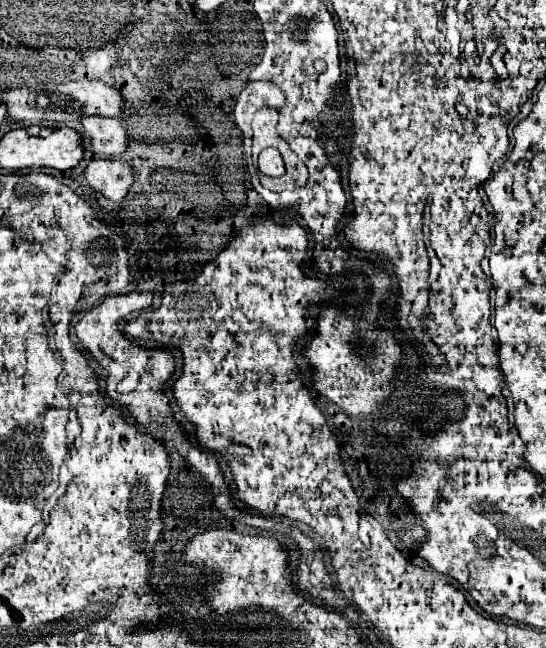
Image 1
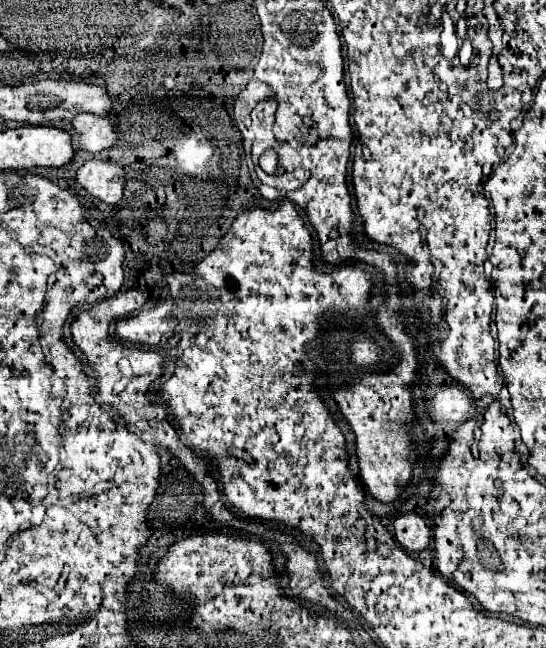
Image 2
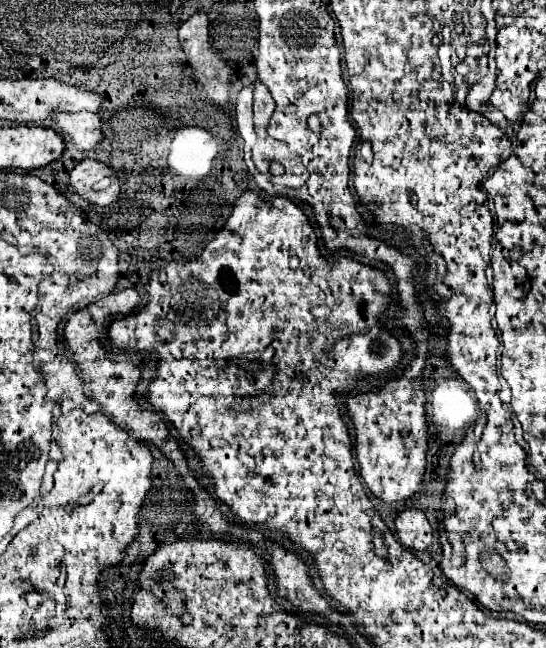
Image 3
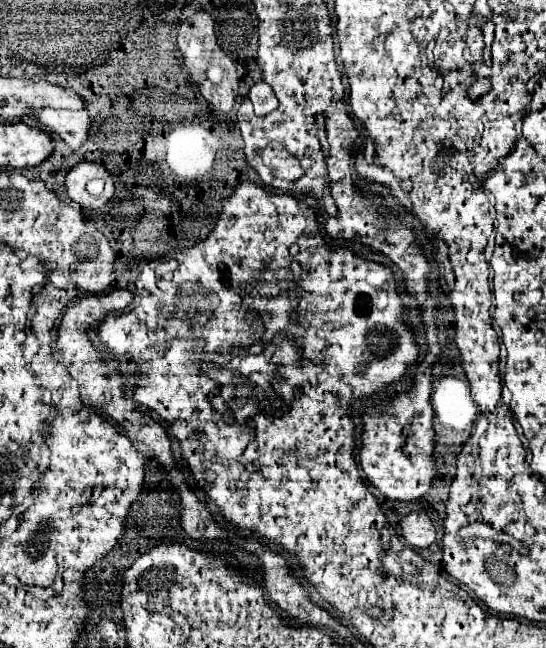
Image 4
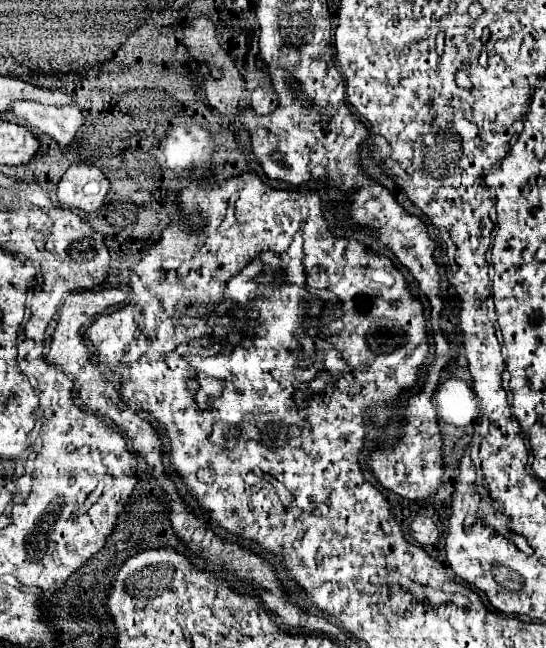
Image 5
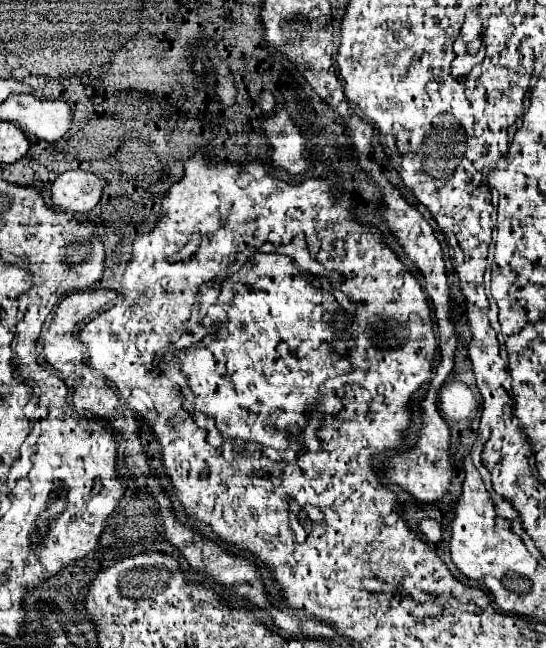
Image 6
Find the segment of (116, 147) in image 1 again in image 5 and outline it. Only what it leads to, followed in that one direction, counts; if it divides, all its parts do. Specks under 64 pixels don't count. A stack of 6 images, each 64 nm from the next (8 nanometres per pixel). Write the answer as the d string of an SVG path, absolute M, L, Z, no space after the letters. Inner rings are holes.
M16 102L16 106L12 106L12 114L32 132L46 134L62 146L72 144L84 124L84 116L78 106L56 108L38 102Z

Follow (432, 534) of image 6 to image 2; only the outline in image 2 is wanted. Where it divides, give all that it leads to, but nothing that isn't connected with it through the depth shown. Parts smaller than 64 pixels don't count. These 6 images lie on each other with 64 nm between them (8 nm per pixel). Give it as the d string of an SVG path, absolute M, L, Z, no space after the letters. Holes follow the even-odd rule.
M416 513L403 514L393 520L394 538L408 552L420 552L428 548L431 539L431 528L424 518Z

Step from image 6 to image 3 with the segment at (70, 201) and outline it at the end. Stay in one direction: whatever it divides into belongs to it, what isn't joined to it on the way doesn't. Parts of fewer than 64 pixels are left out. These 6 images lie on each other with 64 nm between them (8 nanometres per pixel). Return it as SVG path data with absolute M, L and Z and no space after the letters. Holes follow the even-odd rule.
M82 160L72 170L70 184L82 198L100 206L108 206L120 196L116 170L98 160Z

